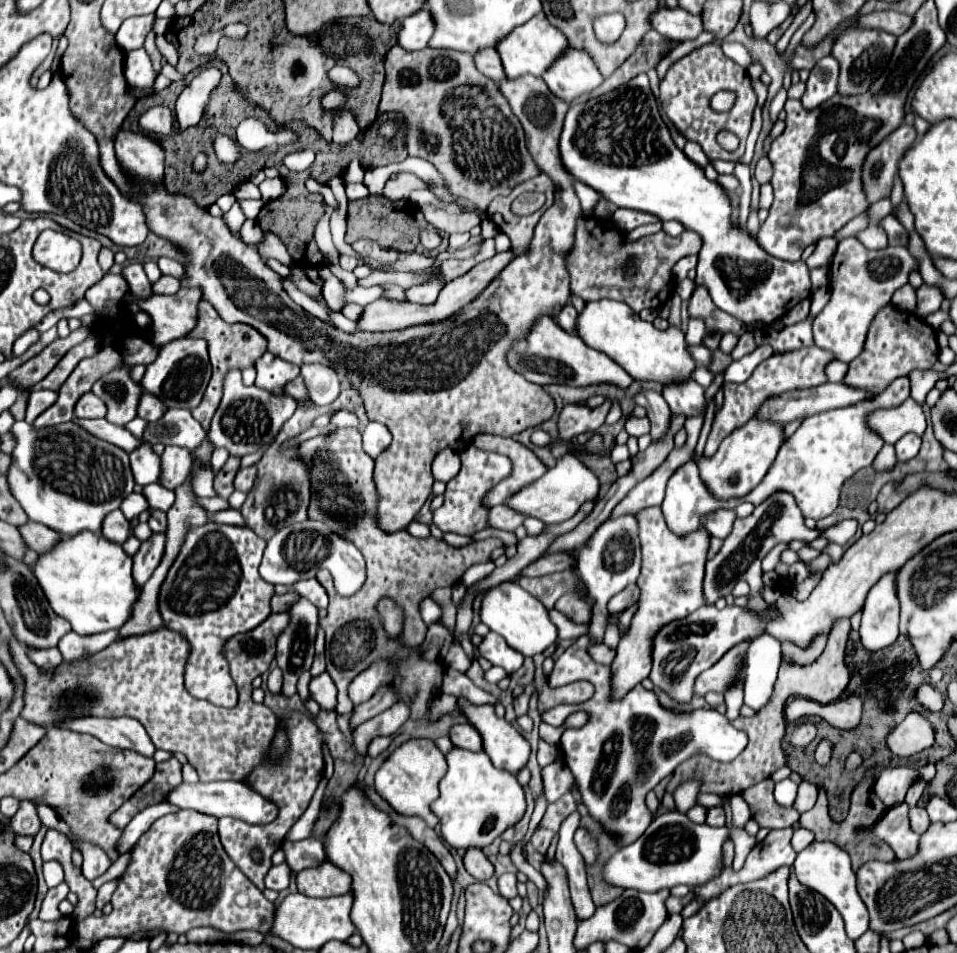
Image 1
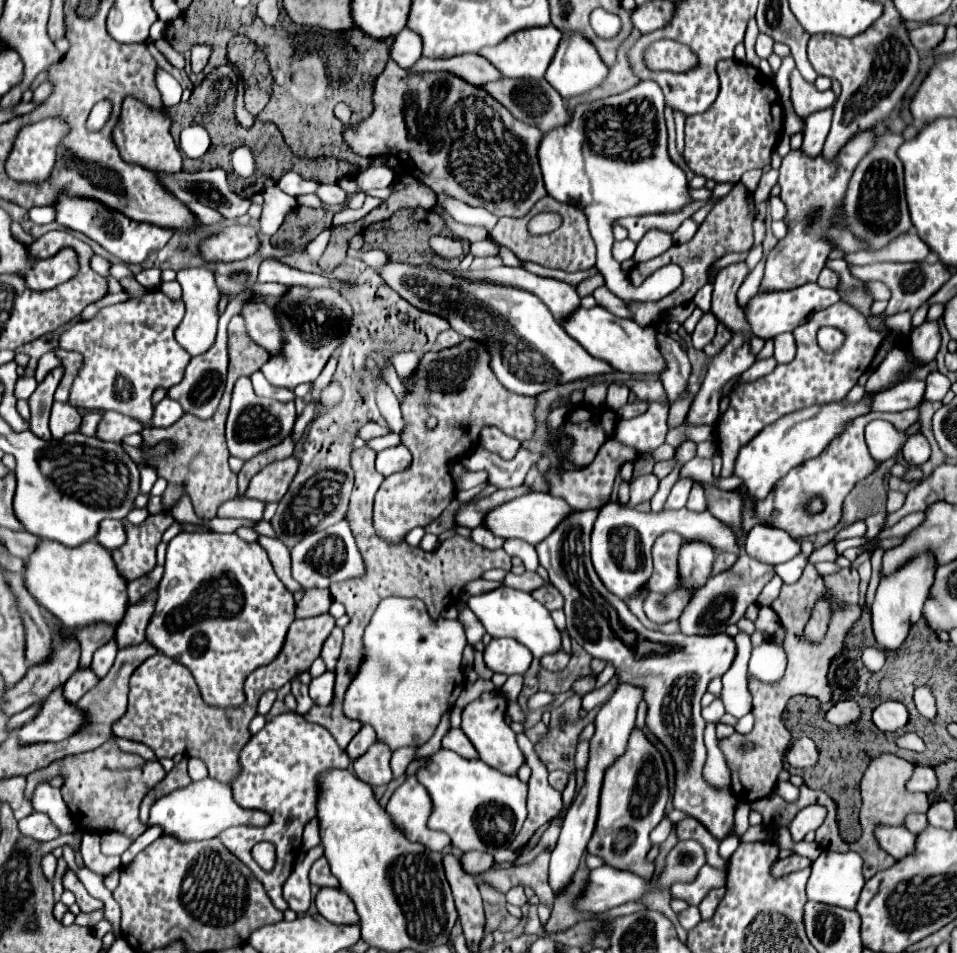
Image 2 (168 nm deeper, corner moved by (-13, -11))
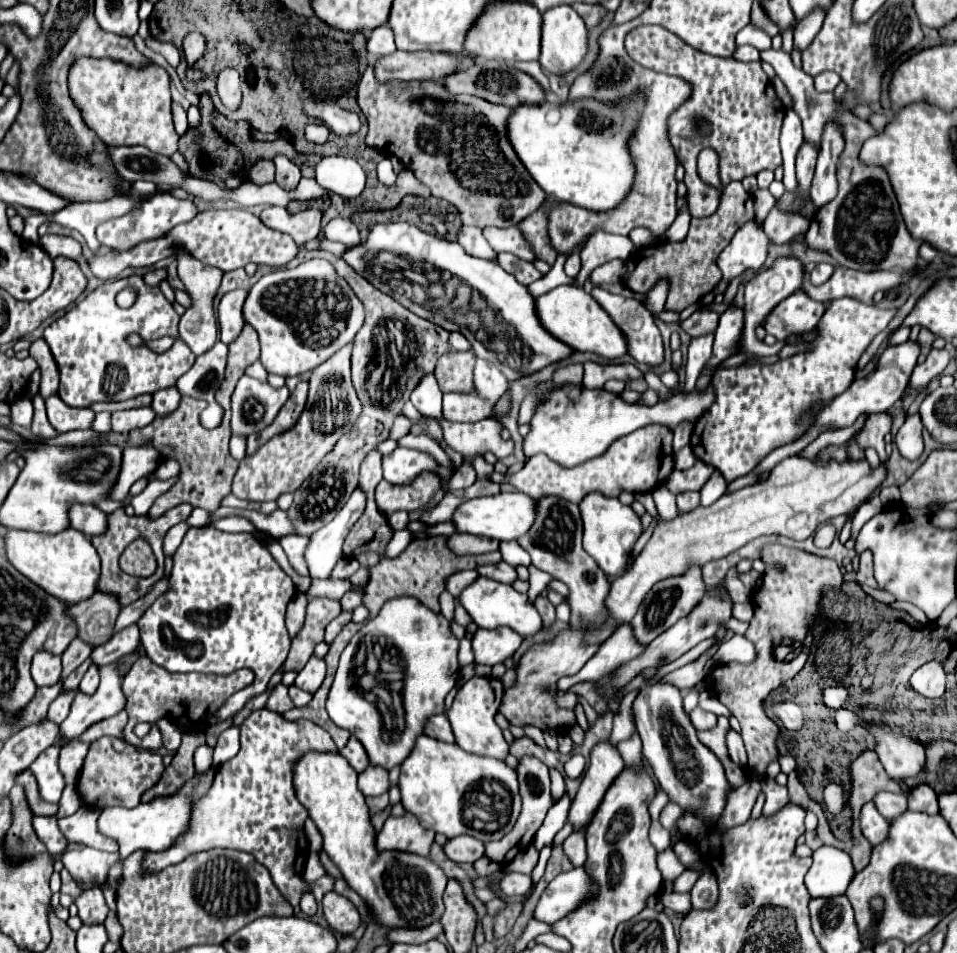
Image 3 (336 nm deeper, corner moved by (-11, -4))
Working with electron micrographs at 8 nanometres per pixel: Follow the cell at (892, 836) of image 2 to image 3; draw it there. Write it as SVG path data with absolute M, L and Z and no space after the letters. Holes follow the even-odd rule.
M866 803L862 807L862 817L860 817L860 825L862 825L862 833L864 837L872 843L872 845L880 845L882 841L888 839L888 831L890 831L890 821L886 821L874 803Z

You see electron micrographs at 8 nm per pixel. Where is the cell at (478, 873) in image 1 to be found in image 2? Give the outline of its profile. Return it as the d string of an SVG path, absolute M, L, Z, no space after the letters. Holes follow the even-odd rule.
M464 852L460 856L460 864L468 874L480 874L480 872L492 868L494 858L488 852Z

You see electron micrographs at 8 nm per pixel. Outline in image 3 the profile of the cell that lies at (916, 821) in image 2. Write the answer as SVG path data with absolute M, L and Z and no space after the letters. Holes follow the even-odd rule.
M878 793L878 797L874 797L874 803L878 811L890 821L898 819L902 813L908 811L908 799L896 793Z

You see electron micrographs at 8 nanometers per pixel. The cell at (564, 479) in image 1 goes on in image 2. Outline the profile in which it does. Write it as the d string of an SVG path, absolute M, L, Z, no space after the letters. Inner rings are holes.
M530 492L526 496L514 498L510 502L506 502L506 504L500 504L500 506L492 508L492 512L488 512L488 516L484 516L484 528L490 528L490 532L494 536L500 536L504 540L518 538L518 540L524 540L524 542L530 542L530 544L538 544L570 512L572 512L572 508L564 500L554 498L548 492Z

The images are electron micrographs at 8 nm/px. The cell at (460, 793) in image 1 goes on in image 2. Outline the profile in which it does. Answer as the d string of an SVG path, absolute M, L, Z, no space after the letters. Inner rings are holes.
M438 750L418 768L416 778L432 798L428 828L446 832L462 852L480 850L494 854L516 838L526 820L528 786L518 776L502 774L482 760L466 760L452 750Z

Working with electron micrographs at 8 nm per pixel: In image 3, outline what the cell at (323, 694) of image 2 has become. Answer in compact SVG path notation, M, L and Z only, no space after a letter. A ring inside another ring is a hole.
M312 657L312 659L306 663L306 667L298 673L298 677L296 677L294 683L296 683L300 689L308 691L308 693L316 693L318 687L322 685L322 681L324 681L324 675L326 675L326 663L324 663L322 659Z

